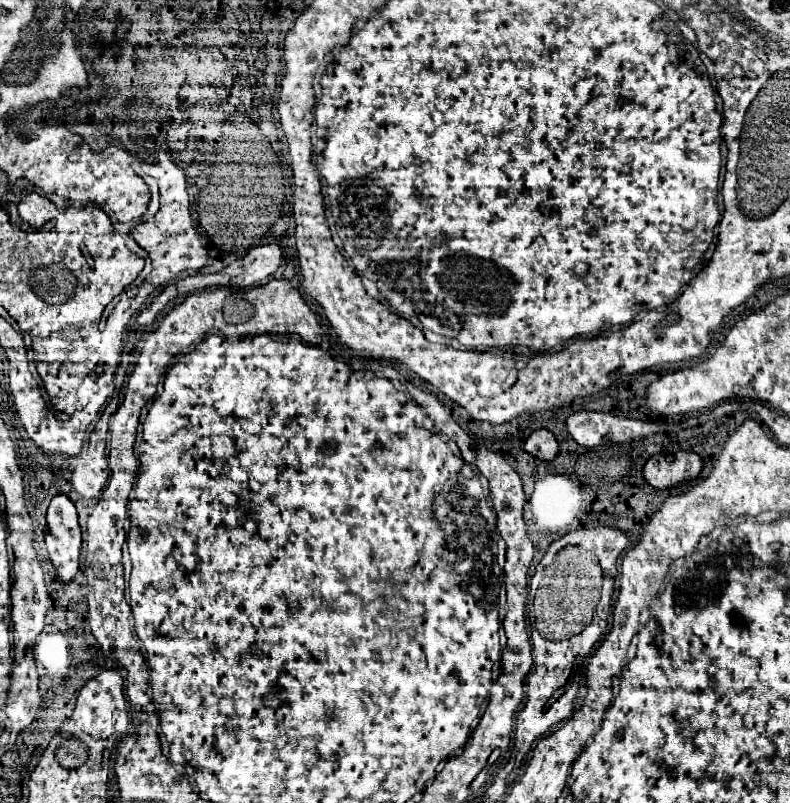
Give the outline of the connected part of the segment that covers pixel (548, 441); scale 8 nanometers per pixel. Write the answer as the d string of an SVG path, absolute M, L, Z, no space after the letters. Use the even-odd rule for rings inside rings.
M539 428L539 430L531 432L531 436L527 438L523 448L539 460L553 460L559 450L559 444L547 428Z

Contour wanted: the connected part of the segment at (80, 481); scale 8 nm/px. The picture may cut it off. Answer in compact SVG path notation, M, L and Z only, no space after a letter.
M95 426L80 454L71 458L71 484L83 498L97 498L107 484L109 465L106 457L105 426Z

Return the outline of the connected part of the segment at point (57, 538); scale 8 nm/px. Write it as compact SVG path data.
M57 494L49 504L45 544L59 578L69 582L79 570L81 528L77 522L77 510L65 494Z

